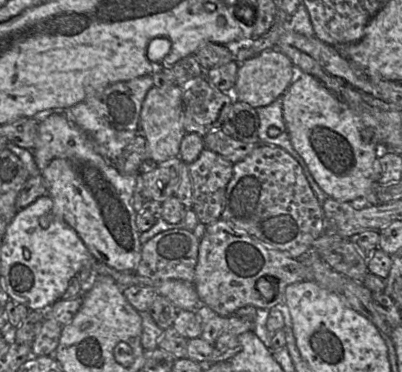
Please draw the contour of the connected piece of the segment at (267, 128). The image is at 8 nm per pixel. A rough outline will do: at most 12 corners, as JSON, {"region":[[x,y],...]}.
{"region":[[282,96],[255,108],[261,144],[278,146],[301,166],[318,201],[329,197],[294,150],[283,119]]}

